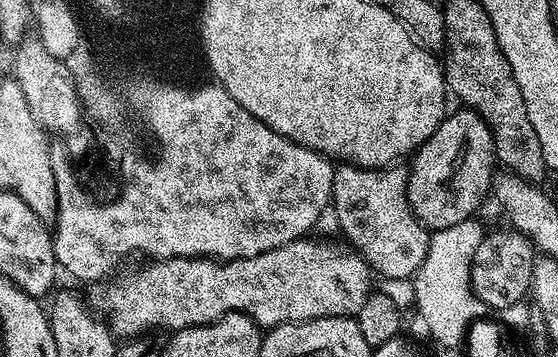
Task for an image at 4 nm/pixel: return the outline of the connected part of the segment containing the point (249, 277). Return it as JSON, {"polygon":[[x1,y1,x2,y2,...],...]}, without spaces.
{"polygon":[[301,238,266,254,258,254,245,260,221,262,215,258,191,256,173,260,152,260,145,263,148,265,138,276,132,276,129,280,109,278,93,283,90,304,103,317,109,330,117,338,143,336,156,330,152,328,195,328,197,324,212,324,221,320,229,312,243,312,264,330,271,330,280,324,300,324,304,320,327,316,352,318,362,310,363,304,374,292,374,273,359,252,344,248,339,248,336,244,315,244,312,238]]}

